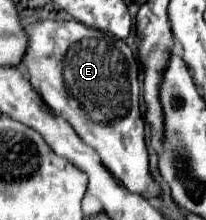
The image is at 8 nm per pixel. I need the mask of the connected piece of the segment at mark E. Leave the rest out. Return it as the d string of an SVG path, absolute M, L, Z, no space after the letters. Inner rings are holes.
M36 21L24 27L28 37L28 47L22 59L28 79L36 93L46 101L48 109L66 117L78 137L98 151L104 167L118 179L122 185L144 199L158 199L162 195L160 185L150 175L148 151L144 143L144 119L140 113L140 83L138 83L138 61L134 51L126 45L124 39L118 39L110 33L90 29L78 21Z

